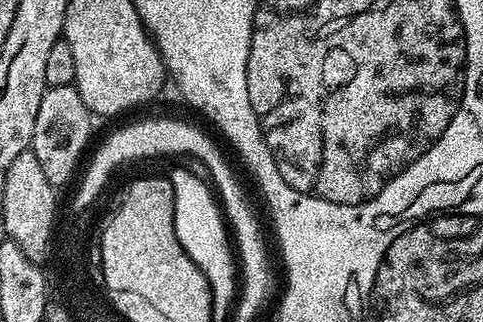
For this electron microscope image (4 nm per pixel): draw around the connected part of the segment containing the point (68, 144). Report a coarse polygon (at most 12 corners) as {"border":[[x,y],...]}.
{"border":[[72,85],[42,97],[30,148],[62,187],[91,137]]}

